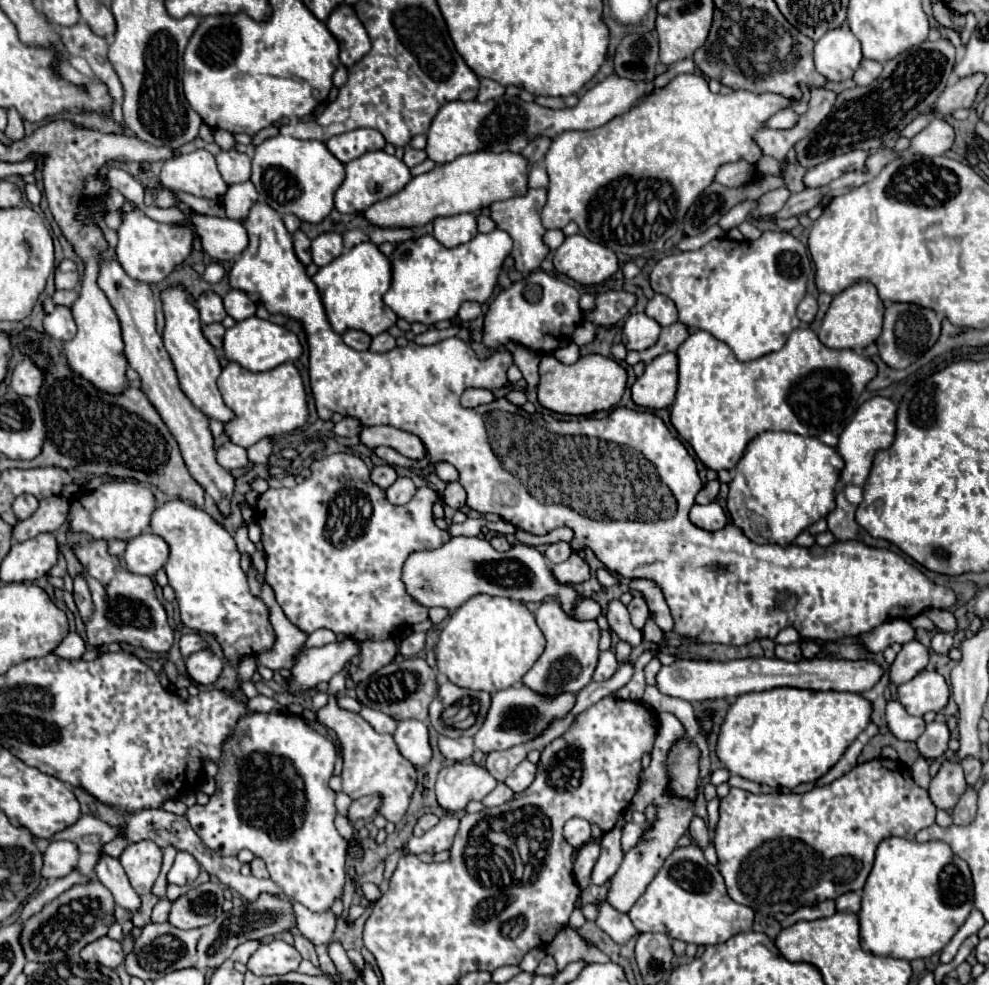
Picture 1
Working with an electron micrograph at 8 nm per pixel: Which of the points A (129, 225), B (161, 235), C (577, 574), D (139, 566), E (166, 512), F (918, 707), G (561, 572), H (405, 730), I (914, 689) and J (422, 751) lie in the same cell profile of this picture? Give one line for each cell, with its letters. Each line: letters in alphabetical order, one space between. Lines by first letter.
A B
C G
D
E
F I
H J

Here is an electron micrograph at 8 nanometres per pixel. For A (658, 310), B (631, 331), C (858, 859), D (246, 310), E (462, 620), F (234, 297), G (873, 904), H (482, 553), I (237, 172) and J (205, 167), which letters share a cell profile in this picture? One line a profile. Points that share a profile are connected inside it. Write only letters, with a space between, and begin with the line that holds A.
A
B
C
D F
E
G
H
I
J

